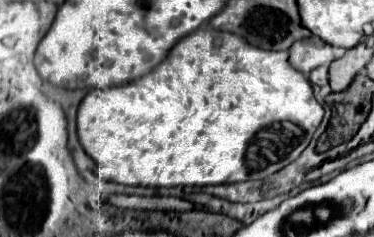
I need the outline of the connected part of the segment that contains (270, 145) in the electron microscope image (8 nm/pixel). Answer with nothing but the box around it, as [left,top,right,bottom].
[77,28,323,186]

